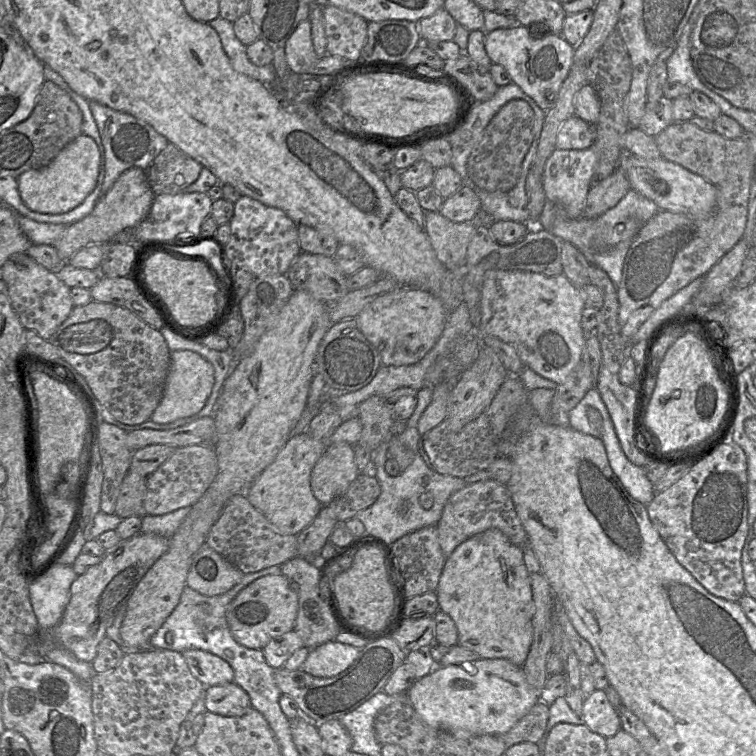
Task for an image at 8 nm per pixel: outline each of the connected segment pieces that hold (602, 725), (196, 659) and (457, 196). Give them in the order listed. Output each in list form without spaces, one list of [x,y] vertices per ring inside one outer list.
[[[595,690],[583,702],[583,722],[594,733],[605,738],[621,730],[621,721],[604,690]]]
[[[200,649],[185,650],[182,655],[193,676],[205,687],[234,681],[233,668],[219,656]]]
[[[462,186],[444,200],[439,213],[450,221],[462,223],[477,219],[480,211],[481,202],[477,194],[471,188]]]

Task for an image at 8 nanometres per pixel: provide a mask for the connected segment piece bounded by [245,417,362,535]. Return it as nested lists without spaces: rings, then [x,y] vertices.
[[[358,417],[343,421],[328,441],[319,441],[308,432],[291,436],[274,461],[246,489],[249,502],[260,511],[281,534],[298,535],[318,515],[322,504],[314,496],[310,477],[312,469],[330,444],[347,442],[358,444],[362,423]]]

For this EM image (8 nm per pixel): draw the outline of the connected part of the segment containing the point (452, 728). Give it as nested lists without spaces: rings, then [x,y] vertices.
[[[479,658],[441,667],[417,679],[407,695],[419,717],[428,725],[445,729],[458,738],[508,732],[540,701],[522,666],[502,658]]]

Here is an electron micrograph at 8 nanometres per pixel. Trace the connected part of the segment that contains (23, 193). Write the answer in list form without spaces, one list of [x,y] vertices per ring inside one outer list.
[[[81,134],[66,145],[47,165],[28,170],[18,177],[18,190],[24,204],[43,214],[66,213],[94,190],[99,174],[100,153],[93,138]]]

